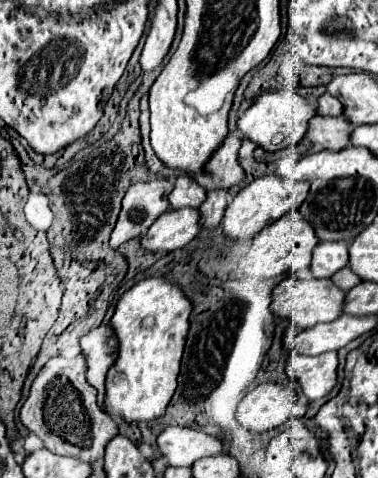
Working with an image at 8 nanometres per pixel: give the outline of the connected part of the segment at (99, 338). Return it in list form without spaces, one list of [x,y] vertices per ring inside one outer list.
[[[108,325],[92,329],[80,339],[80,349],[88,357],[88,381],[98,389],[98,405],[104,401],[104,377],[108,367],[114,363],[114,337]]]

